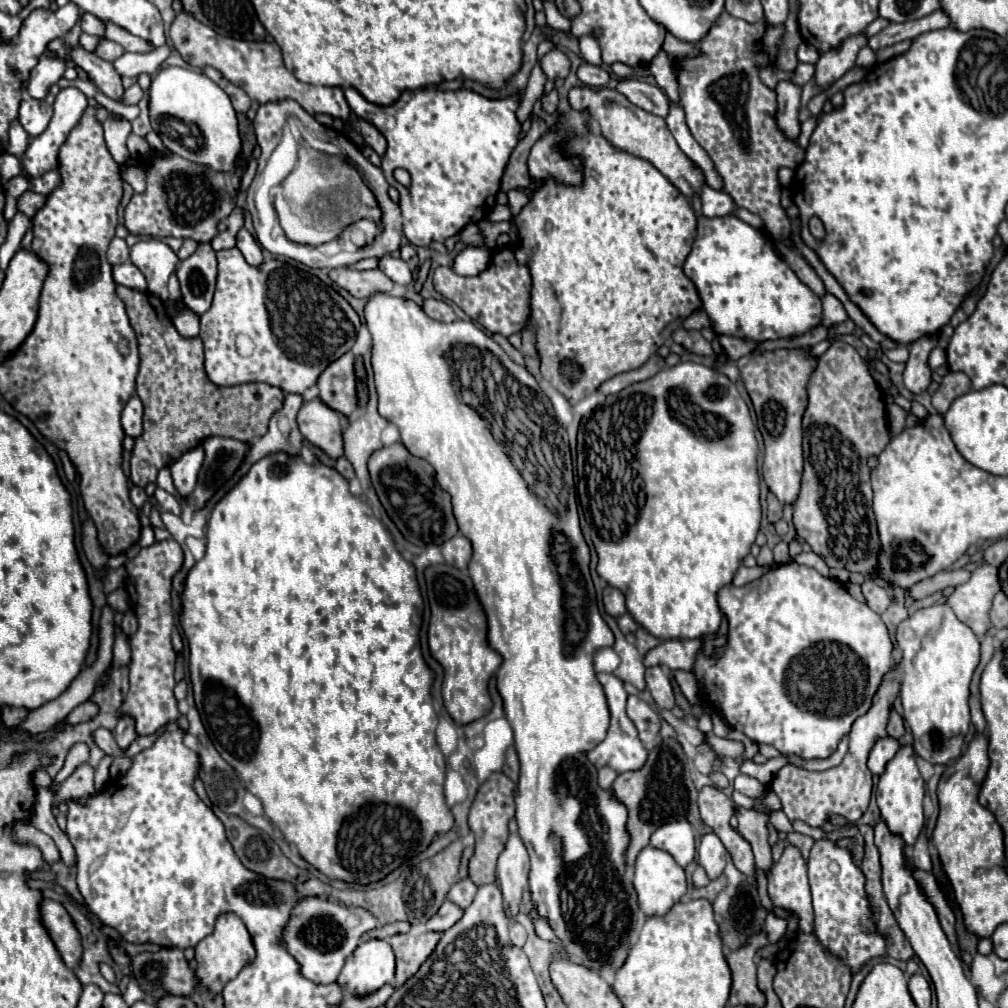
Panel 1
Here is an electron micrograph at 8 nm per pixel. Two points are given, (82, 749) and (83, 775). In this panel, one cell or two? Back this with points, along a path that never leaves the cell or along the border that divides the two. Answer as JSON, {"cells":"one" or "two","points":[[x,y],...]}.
{"cells":"two","points":[[55,789],[68,776],[71,776],[80,764],[88,763]]}

